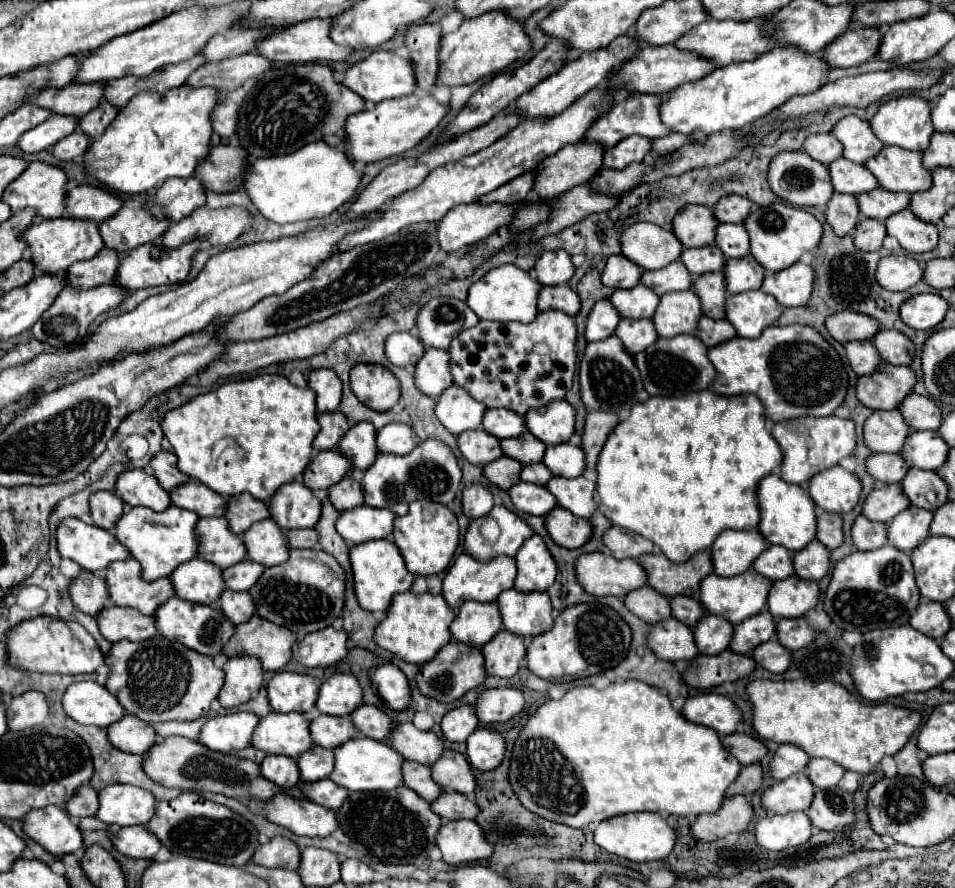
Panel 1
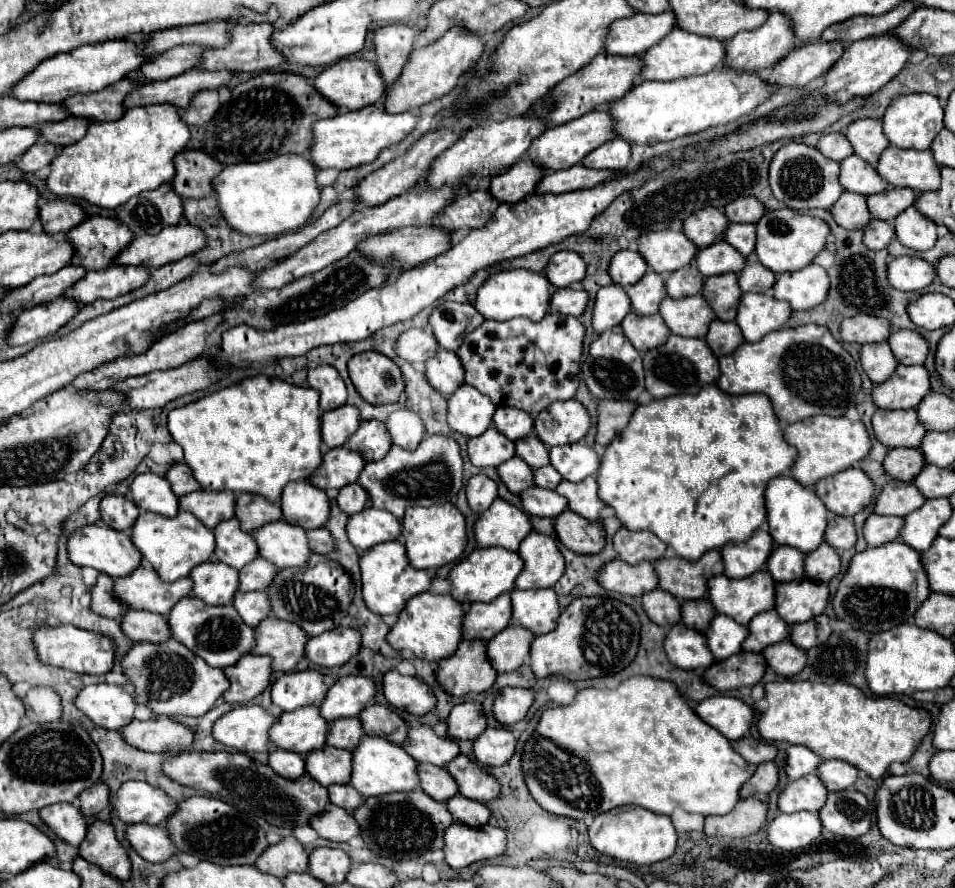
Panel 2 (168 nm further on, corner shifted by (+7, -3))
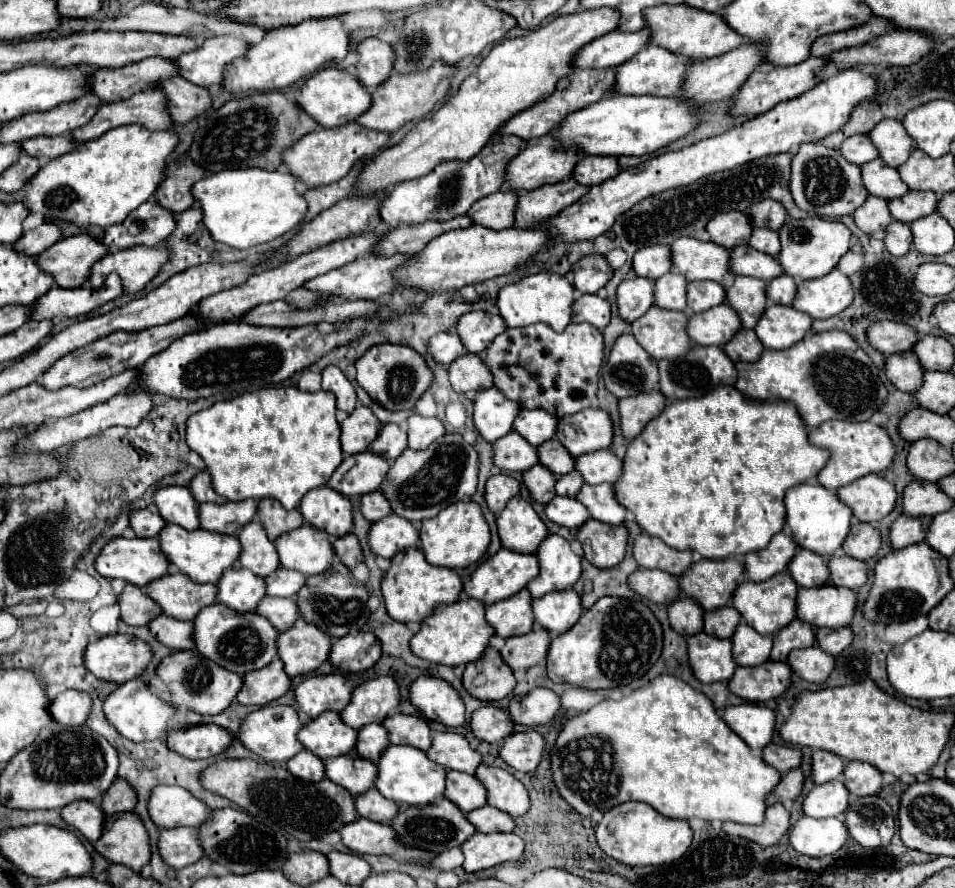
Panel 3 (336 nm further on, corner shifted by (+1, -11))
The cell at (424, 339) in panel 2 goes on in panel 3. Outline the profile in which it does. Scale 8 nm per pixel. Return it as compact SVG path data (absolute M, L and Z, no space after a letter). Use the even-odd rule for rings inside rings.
M438 333L434 337L430 337L428 341L428 351L432 355L432 359L440 365L448 365L452 363L456 357L464 355L466 349L464 345L460 343L458 335L452 335L452 333Z

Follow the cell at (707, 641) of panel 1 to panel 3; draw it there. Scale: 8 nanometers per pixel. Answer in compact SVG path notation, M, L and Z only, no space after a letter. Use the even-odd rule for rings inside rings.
M740 621L738 629L734 631L734 637L732 637L732 657L734 657L736 665L742 665L742 667L760 665L760 663L768 661L770 649L772 649L770 635L760 635L750 625Z

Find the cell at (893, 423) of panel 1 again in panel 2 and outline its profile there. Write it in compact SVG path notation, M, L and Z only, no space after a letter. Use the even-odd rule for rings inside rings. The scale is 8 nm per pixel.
M878 409L872 417L874 435L888 449L892 447L920 447L926 427L918 421L916 409L886 411Z

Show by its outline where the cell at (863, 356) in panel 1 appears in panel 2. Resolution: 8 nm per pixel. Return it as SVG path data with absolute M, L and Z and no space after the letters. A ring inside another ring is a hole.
M886 341L864 345L860 351L860 359L862 359L864 371L874 383L882 383L890 379L898 367L898 361Z

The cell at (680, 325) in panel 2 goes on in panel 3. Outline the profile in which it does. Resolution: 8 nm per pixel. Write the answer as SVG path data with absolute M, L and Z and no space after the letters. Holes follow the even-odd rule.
M722 303L704 313L690 315L686 333L690 333L692 343L724 347L740 329L742 325L736 311L730 309L728 303Z

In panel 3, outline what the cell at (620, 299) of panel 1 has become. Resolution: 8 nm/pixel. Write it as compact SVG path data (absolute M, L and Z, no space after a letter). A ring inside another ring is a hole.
M666 273L656 279L654 285L654 305L660 309L686 311L686 277L680 273Z

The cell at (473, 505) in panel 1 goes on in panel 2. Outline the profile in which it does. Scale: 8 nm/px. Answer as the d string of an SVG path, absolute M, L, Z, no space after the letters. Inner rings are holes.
M478 473L468 481L466 497L468 497L472 511L484 513L492 505L492 501L498 497L498 483L492 481L490 477Z

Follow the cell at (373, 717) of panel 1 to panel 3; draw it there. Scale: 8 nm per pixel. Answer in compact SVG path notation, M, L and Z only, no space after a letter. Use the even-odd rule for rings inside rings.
M396 713L396 715L386 717L386 721L382 725L390 733L392 745L410 745L410 747L426 751L432 743L430 727L422 717Z

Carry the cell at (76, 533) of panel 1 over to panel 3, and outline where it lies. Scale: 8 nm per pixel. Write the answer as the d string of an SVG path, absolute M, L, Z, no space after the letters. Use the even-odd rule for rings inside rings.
M118 537L114 541L110 541L102 553L96 557L94 561L94 567L96 571L102 575L102 577L108 577L108 579L124 579L132 585L138 585L138 587L144 587L148 585L152 579L158 579L162 575L166 575L166 569L168 569L168 561L166 557L162 555L160 551L160 545L156 539L138 539L138 537L132 537L132 539L126 539L126 537Z

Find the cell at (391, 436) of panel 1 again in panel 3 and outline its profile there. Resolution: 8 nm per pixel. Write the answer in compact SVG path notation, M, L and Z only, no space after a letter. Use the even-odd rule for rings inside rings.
M412 415L406 421L408 447L414 451L424 451L430 443L444 435L444 427L436 417L420 417Z

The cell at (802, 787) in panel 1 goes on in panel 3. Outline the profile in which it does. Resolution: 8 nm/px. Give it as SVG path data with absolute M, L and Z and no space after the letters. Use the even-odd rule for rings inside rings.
M840 779L816 785L802 803L802 813L808 817L838 817L848 809L850 793Z

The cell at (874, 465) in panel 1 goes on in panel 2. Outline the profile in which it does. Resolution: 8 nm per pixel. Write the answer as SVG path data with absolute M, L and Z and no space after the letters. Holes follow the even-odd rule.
M894 447L884 459L886 473L898 481L914 481L916 475L926 467L926 459L920 449Z

